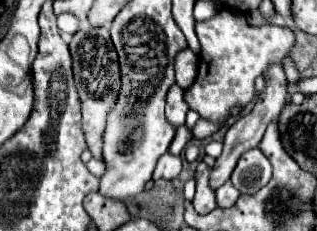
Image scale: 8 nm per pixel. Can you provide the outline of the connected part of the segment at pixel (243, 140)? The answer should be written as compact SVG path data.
M275 64L271 68L267 68L267 74L263 74L267 86L263 88L263 92L259 92L259 96L255 98L255 104L251 108L251 112L239 116L231 128L227 130L225 134L225 140L223 140L223 154L217 158L215 162L215 168L211 170L209 174L209 186L213 190L217 190L221 184L225 184L229 178L231 178L231 172L235 168L235 162L239 160L239 156L243 154L243 150L251 150L251 148L257 148L263 134L265 134L265 128L271 120L275 120L279 116L279 110L283 110L283 106L287 104L289 100L289 92L287 92L287 78L285 78L285 72L283 72L283 66L281 64Z

